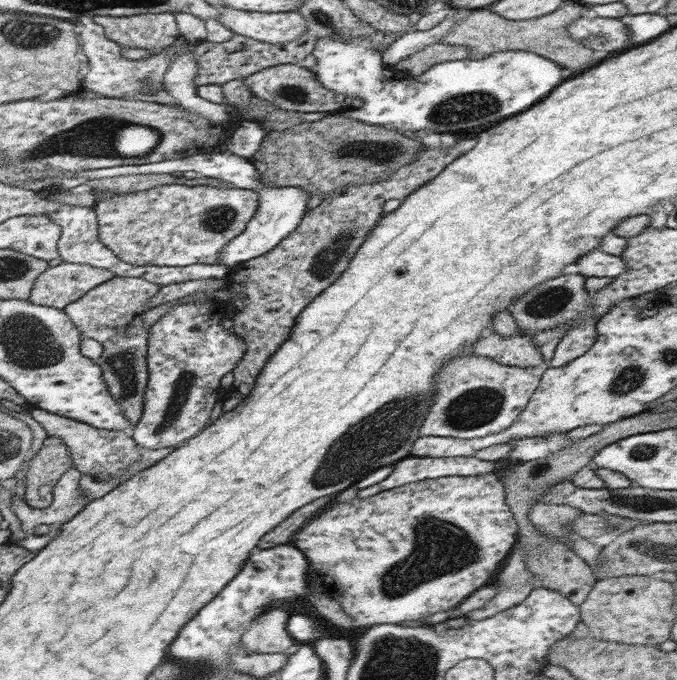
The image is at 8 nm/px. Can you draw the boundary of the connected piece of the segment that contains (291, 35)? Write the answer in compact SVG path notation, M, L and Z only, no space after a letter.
M222 7L220 21L232 33L268 44L285 44L297 40L307 30L300 12L246 12Z

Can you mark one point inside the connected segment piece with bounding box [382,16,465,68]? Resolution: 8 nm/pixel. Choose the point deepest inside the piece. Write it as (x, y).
(408, 44)

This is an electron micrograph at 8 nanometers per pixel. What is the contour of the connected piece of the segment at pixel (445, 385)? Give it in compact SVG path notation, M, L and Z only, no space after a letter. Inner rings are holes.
M464 355L456 357L442 367L442 371L434 377L434 403L426 413L422 423L423 436L452 436L452 438L473 439L498 433L514 423L518 415L529 406L534 391L541 384L542 375L545 374L543 366L520 367L518 365L505 365L483 356Z

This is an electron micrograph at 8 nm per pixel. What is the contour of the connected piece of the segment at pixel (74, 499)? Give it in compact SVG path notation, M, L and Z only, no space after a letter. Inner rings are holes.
M72 468L59 482L55 490L55 502L46 509L36 509L27 504L27 500L15 497L12 509L17 517L25 524L29 532L36 531L38 525L46 524L52 528L61 527L74 520L92 502L89 496L85 496L83 487L80 485L83 472L78 468Z

